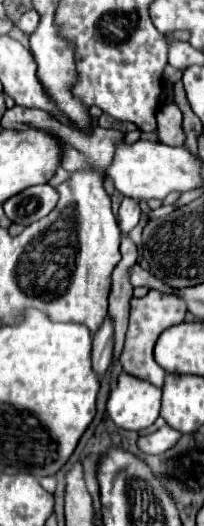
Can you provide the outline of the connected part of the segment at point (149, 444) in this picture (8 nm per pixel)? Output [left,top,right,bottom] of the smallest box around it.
[138,424,182,454]

